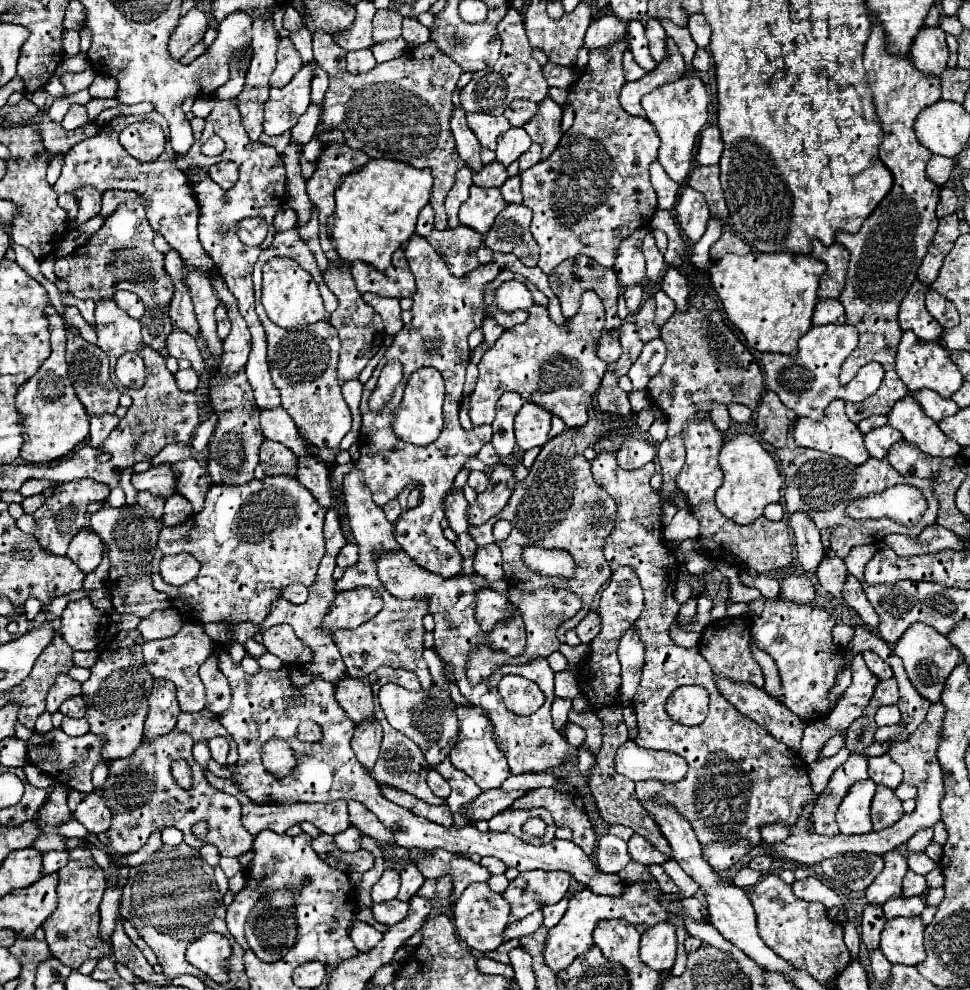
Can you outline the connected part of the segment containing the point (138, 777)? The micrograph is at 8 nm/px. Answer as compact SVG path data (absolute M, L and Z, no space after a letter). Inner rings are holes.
M172 730L166 736L158 736L150 744L140 744L132 756L112 760L110 764L110 774L102 790L106 804L112 810L112 826L106 832L110 842L106 844L106 848L112 854L110 864L114 864L118 872L122 872L122 880L118 880L118 888L110 888L110 880L106 880L106 890L100 904L100 938L104 944L112 944L110 936L114 934L116 922L120 918L122 888L128 876L128 866L120 864L118 860L138 852L146 844L152 830L174 826L184 832L188 846L198 850L202 844L212 842L220 850L220 856L242 856L252 848L254 838L250 836L250 832L246 832L246 828L242 828L238 800L230 794L218 792L206 782L202 768L192 758L192 744L194 742L188 734ZM180 758L184 758L192 770L192 788L188 790L180 788L172 776L172 762ZM200 820L208 824L208 834L204 838L196 838L192 834L192 826Z

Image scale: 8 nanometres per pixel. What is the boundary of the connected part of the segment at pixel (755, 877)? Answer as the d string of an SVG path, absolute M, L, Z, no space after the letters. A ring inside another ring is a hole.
M742 868L736 876L734 876L734 884L738 884L740 888L748 888L748 886L754 886L754 884L758 884L758 880L762 878L762 872L754 872L752 868Z

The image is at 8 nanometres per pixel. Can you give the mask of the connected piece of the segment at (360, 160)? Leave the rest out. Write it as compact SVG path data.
M328 142L322 148L322 154L316 162L316 170L308 180L306 192L320 212L320 244L324 252L334 250L326 234L326 220L334 212L334 190L344 174L362 168L366 162L368 155L363 150L354 150L345 144Z

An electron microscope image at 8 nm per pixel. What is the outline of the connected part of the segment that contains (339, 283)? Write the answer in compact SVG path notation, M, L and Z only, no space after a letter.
M330 264L324 280L326 280L326 286L338 298L338 308L336 308L336 312L330 314L330 322L338 330L338 336L340 336L340 342L342 342L340 362L338 362L338 378L340 378L340 384L342 384L346 380L358 378L360 372L362 372L362 368L382 348L384 326L382 326L382 318L374 310L370 310L368 304L362 300L362 294L358 292L352 274L346 268L338 268L338 266Z

